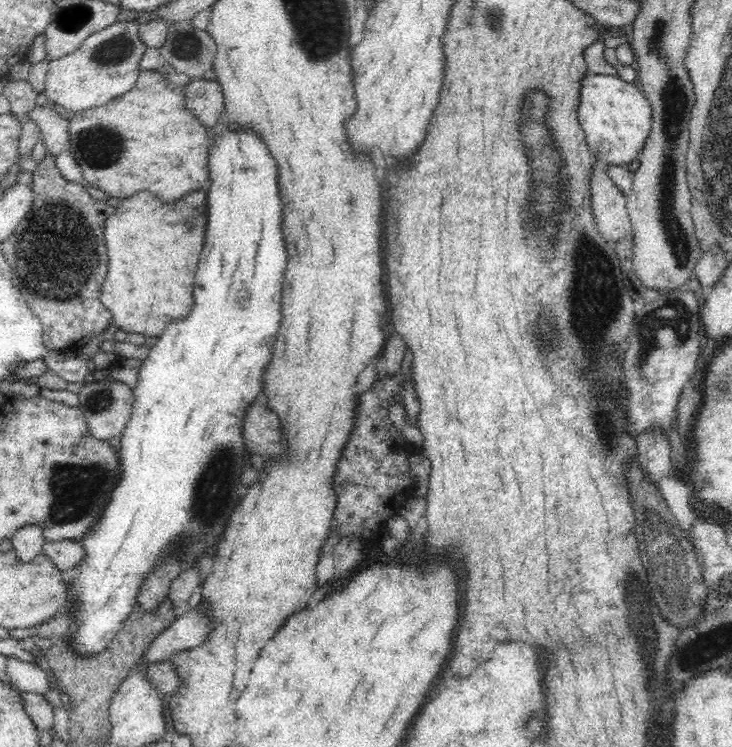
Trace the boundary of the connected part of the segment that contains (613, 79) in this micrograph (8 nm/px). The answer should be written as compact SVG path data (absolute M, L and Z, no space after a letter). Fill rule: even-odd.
M590 73L584 74L580 80L580 100L576 106L576 119L582 131L586 145L589 146L591 156L600 159L600 161L614 166L626 166L629 162L639 156L642 144L648 136L652 111L648 99L640 92L633 83L626 83L618 76Z

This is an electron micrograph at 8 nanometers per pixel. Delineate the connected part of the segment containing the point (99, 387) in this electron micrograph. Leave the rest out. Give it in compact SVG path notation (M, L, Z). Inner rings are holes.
M88 380L80 390L79 406L89 434L106 442L120 436L133 410L133 390L122 382Z

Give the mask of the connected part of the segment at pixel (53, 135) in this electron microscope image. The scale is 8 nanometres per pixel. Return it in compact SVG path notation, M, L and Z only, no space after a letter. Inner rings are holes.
M36 107L29 114L29 119L38 125L40 140L52 159L67 150L69 122L62 115L48 107Z

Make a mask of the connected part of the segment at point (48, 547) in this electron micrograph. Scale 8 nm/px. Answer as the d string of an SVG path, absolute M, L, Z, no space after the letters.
M44 541L42 553L48 556L52 564L56 565L58 571L67 576L72 574L78 566L78 562L84 558L82 545L78 541Z

